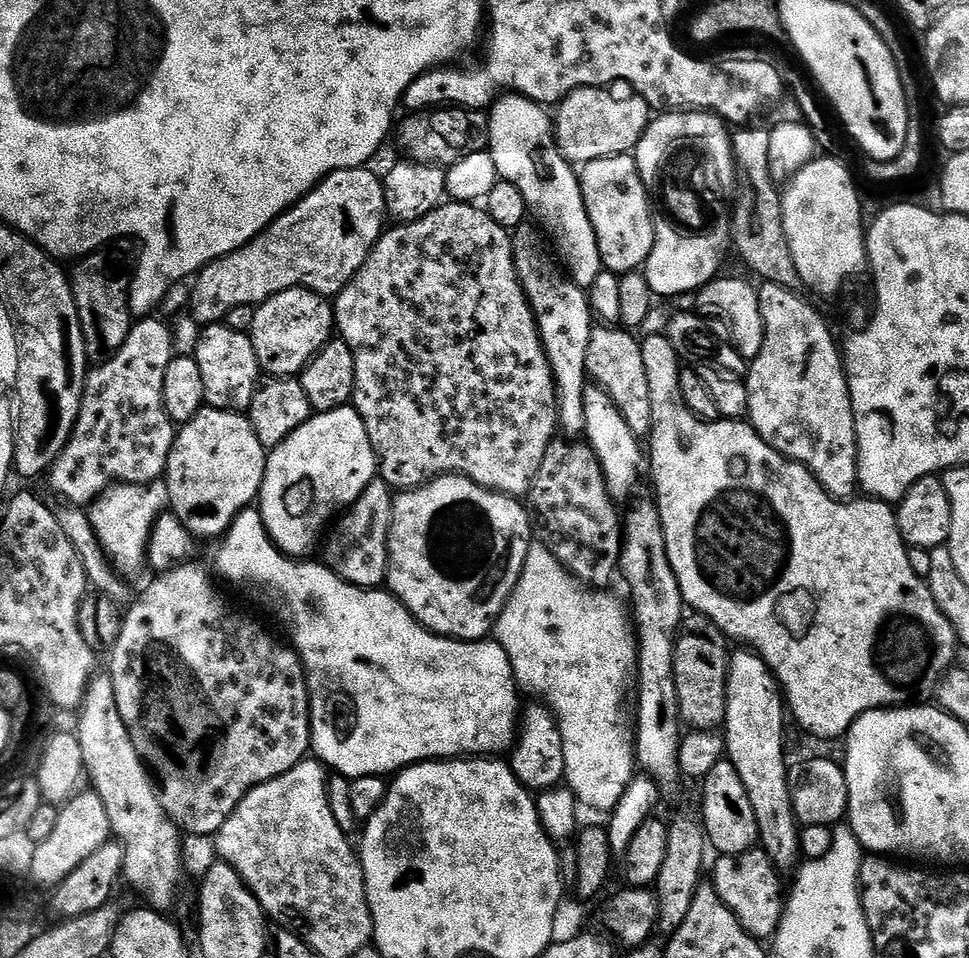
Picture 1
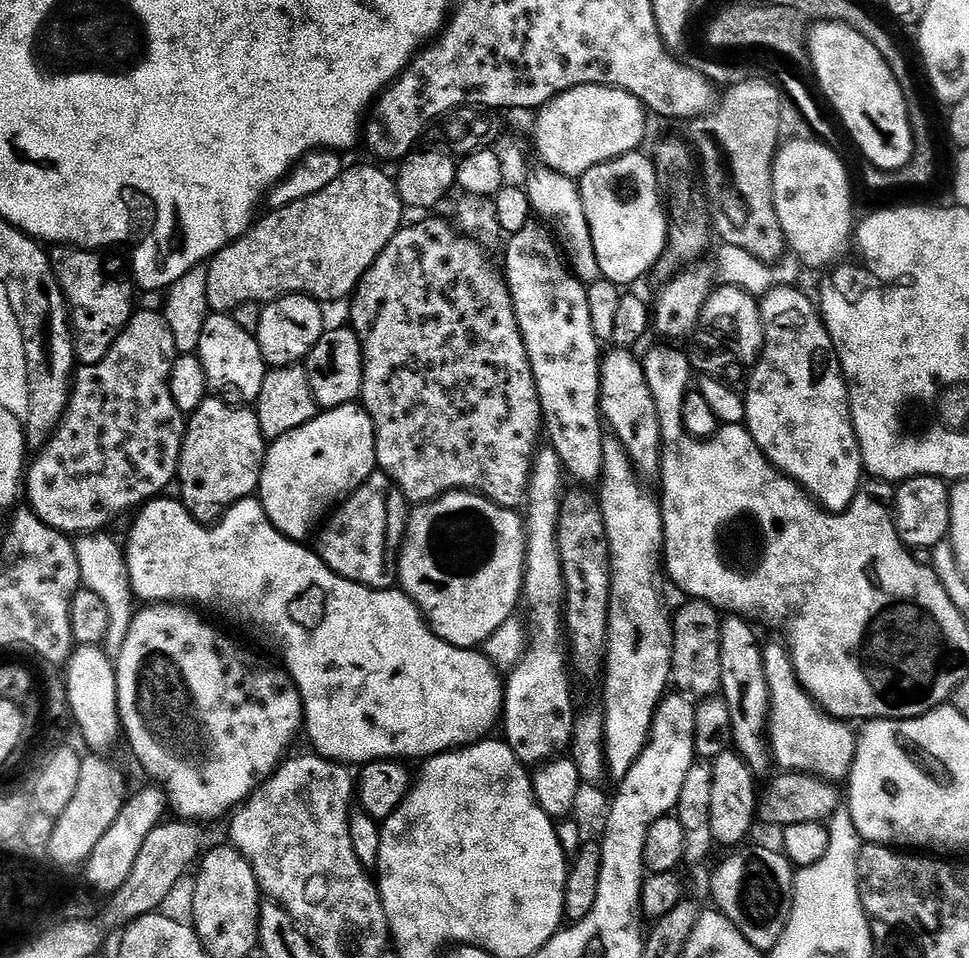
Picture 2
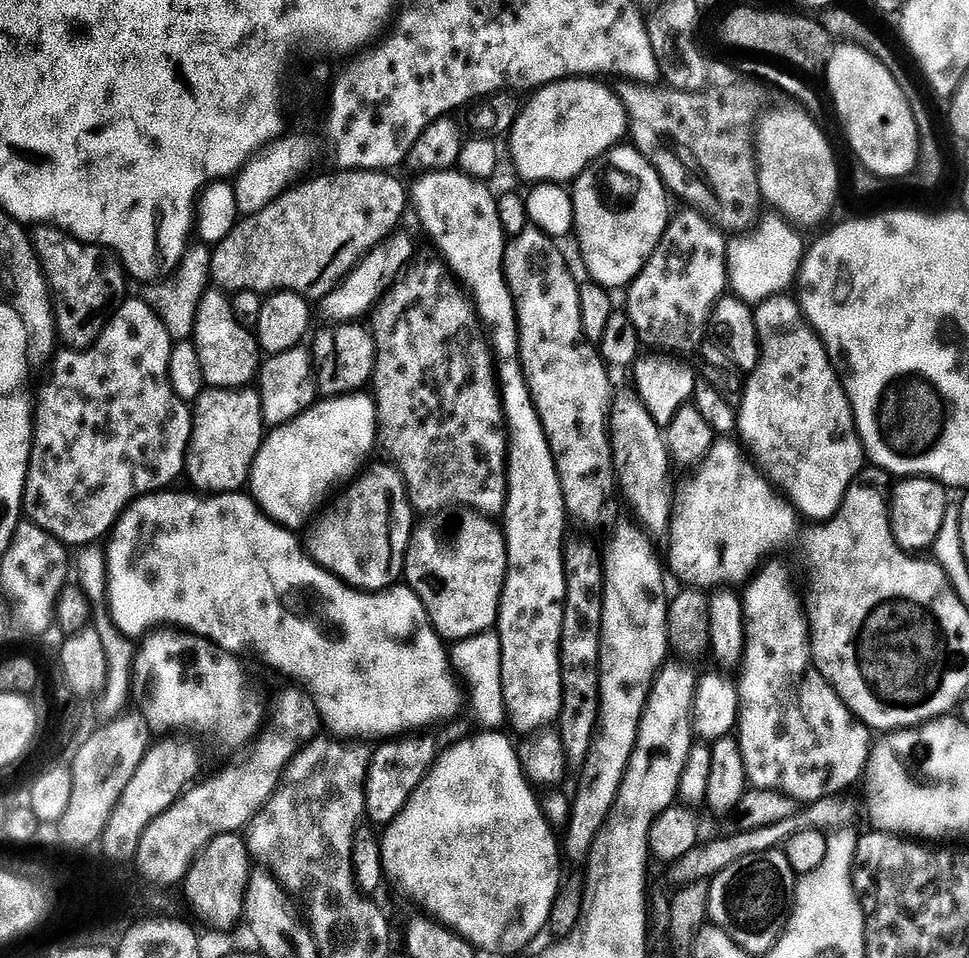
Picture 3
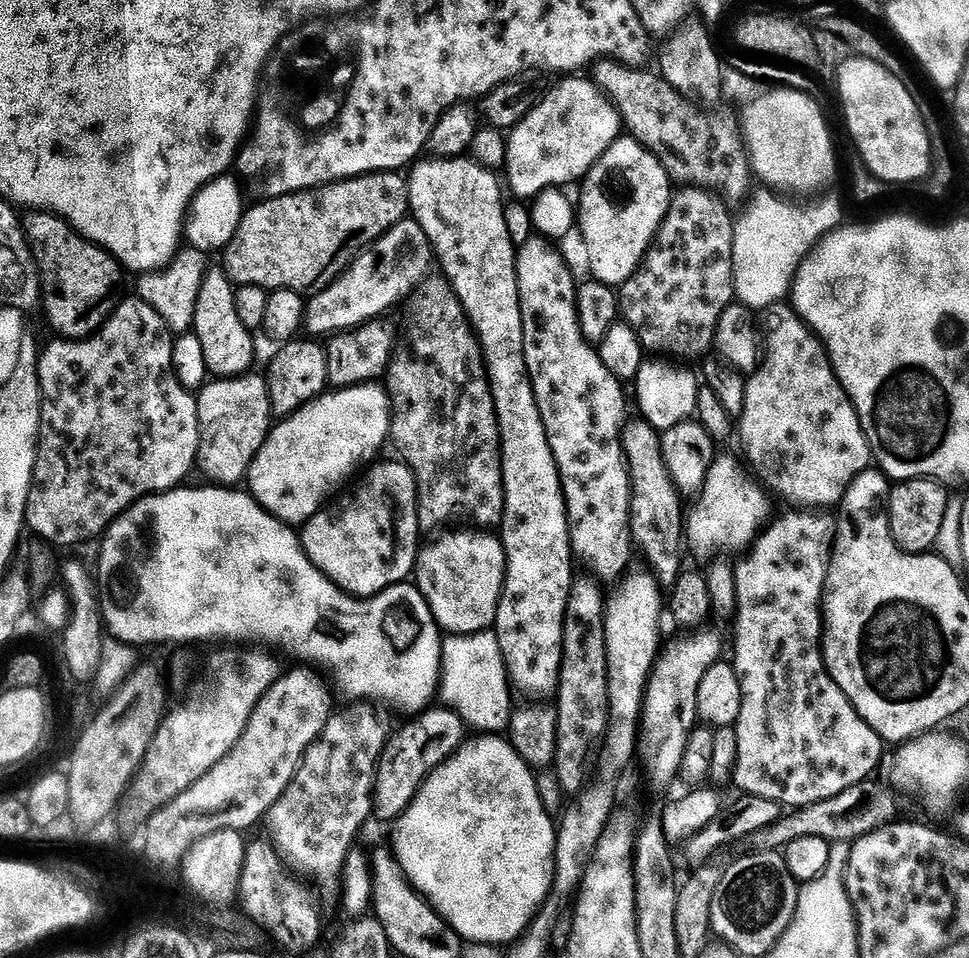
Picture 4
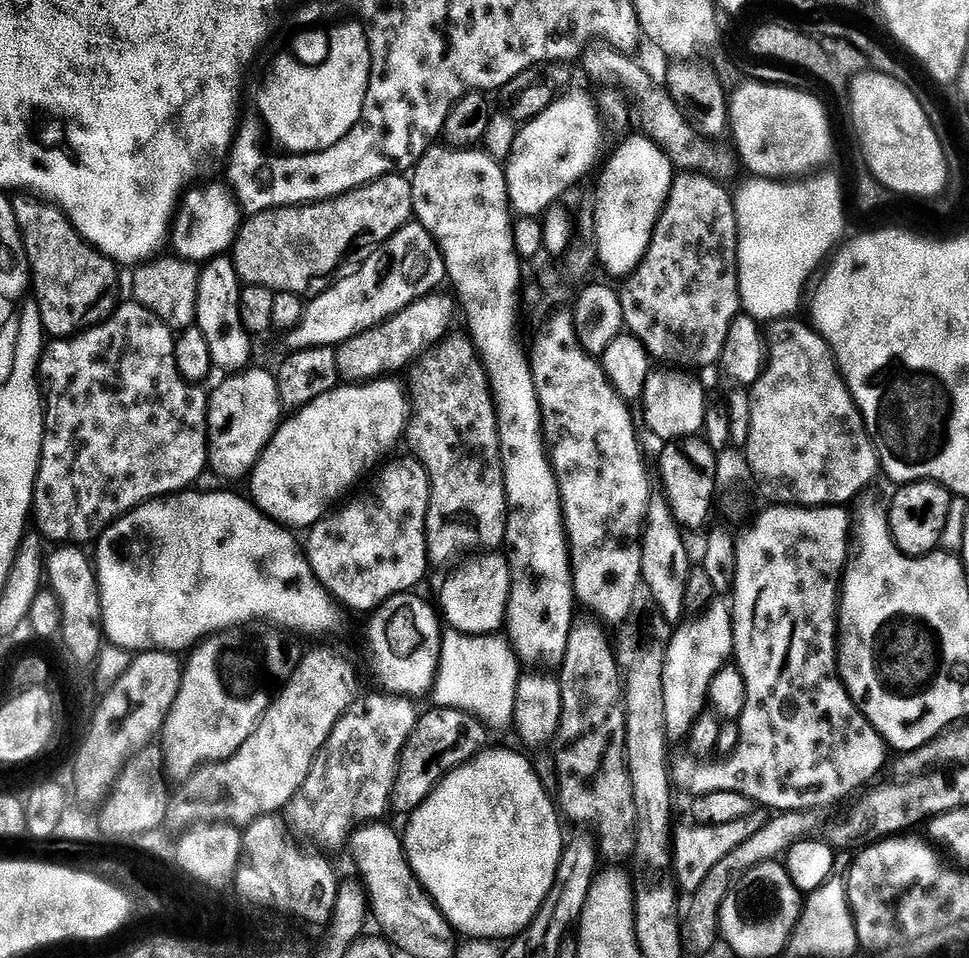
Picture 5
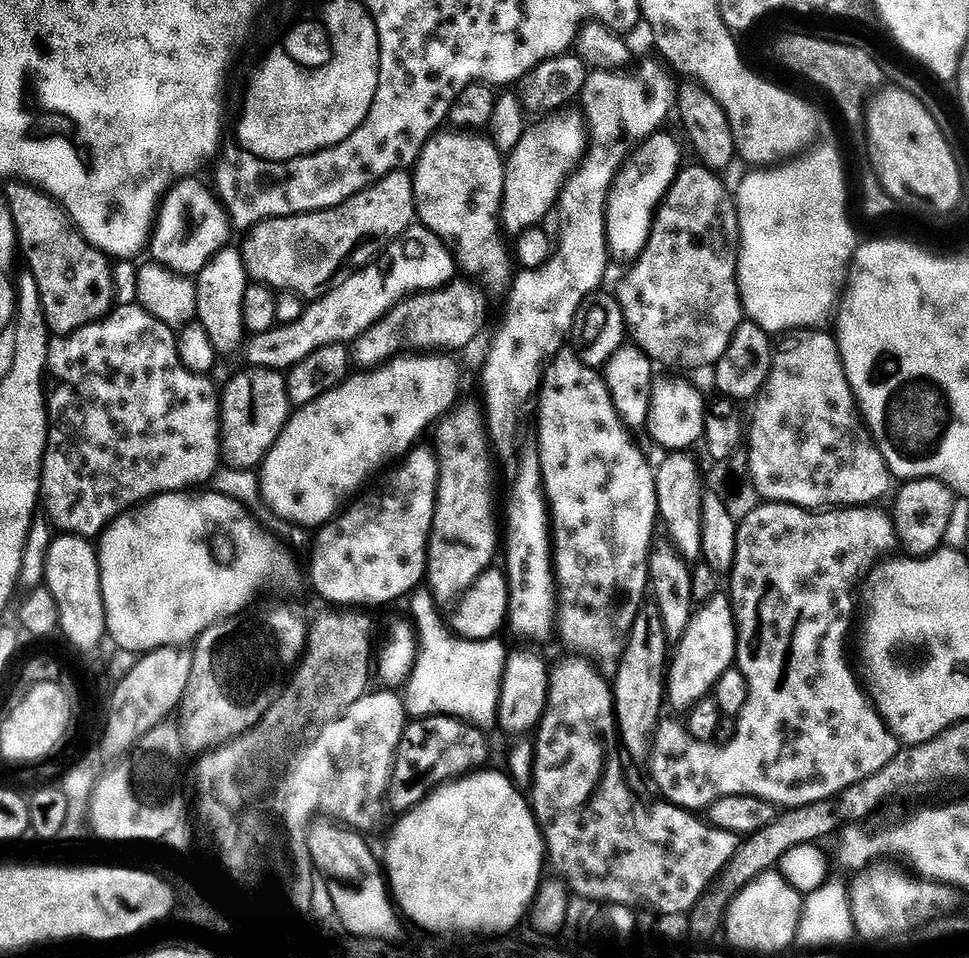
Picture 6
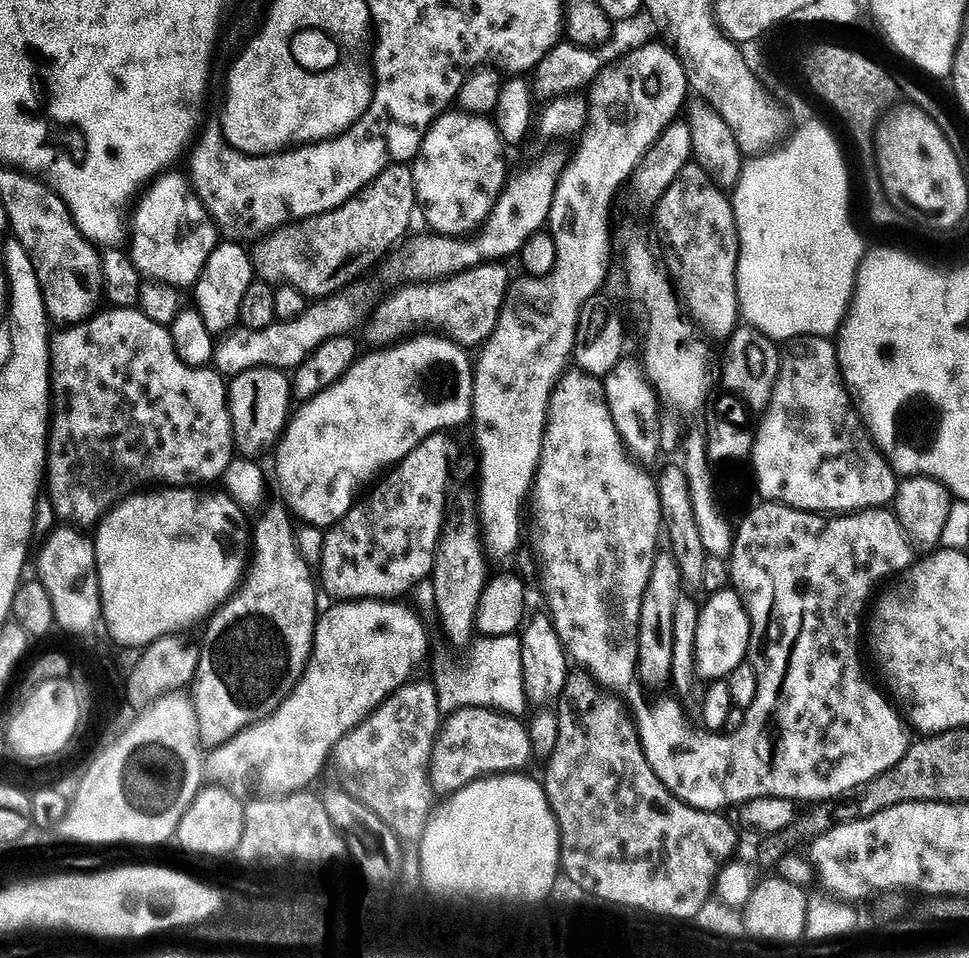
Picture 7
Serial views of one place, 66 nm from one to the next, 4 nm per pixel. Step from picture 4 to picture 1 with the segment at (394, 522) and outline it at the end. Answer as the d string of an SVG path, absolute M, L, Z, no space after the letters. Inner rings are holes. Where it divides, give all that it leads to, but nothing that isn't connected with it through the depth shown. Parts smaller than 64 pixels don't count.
M370 486L354 501L331 525L328 541L327 536L323 541L323 563L346 582L369 590L379 589L388 575L388 531L392 525L394 499L387 487L376 487Z

